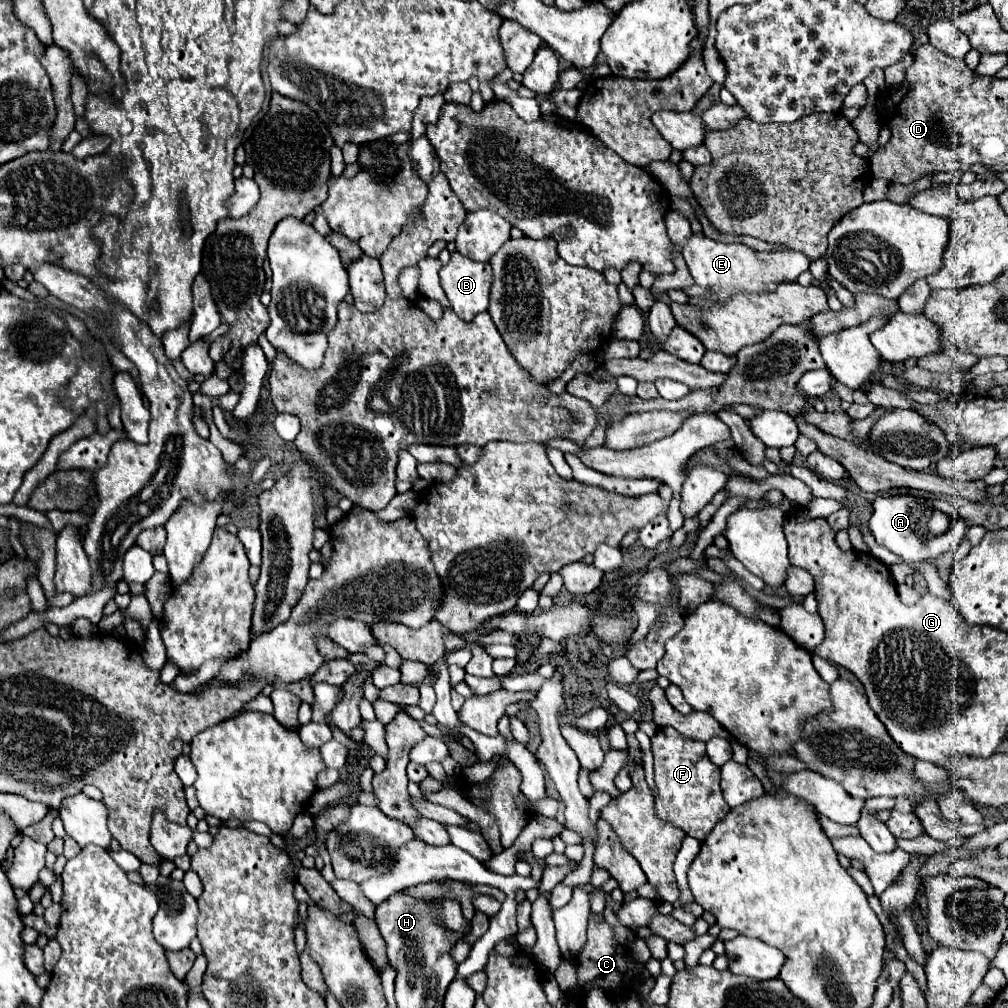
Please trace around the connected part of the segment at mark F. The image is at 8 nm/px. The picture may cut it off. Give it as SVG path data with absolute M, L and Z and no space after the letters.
M658 728L652 736L652 754L654 754L654 780L656 780L656 816L682 828L688 836L704 840L712 832L714 824L724 820L730 812L722 790L720 790L720 768L710 762L706 756L704 742L694 742L684 738L674 728Z

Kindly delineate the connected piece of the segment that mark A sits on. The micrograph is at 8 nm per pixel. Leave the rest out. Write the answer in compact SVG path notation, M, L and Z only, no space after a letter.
M878 496L874 502L874 514L870 518L870 530L876 538L876 542L884 548L888 548L892 554L900 556L904 562L922 562L926 558L938 558L940 554L948 552L958 544L958 540L964 536L964 520L956 514L948 514L948 526L942 534L930 532L930 520L934 508L934 500L930 498L918 498L918 496Z

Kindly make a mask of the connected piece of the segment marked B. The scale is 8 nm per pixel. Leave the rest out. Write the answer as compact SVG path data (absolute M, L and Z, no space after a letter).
M458 252L440 270L440 282L452 310L466 322L488 310L492 268L488 262L474 262Z

